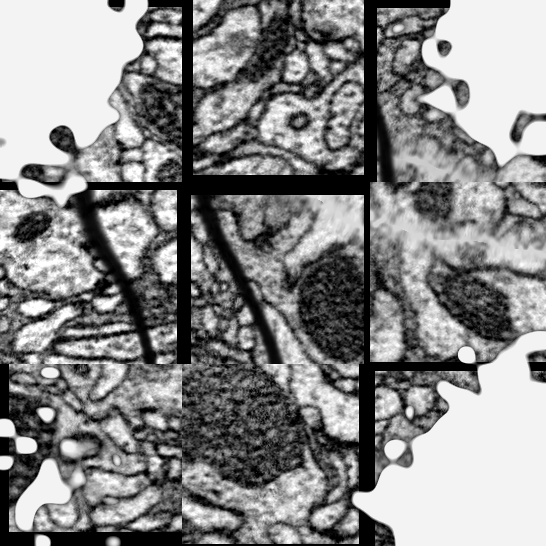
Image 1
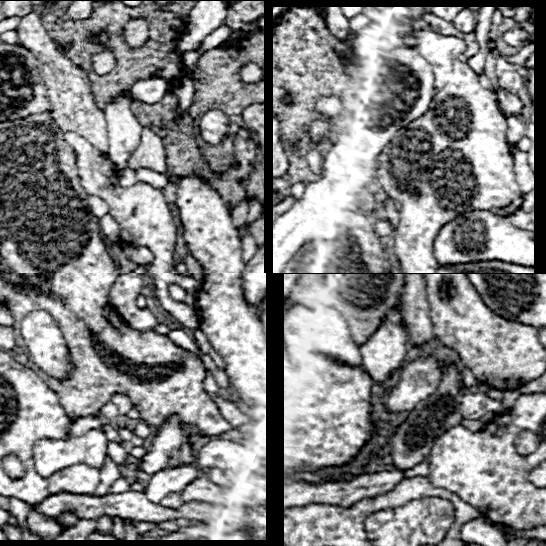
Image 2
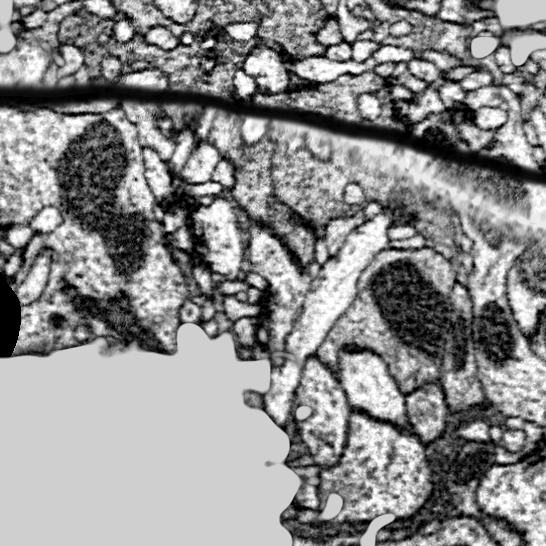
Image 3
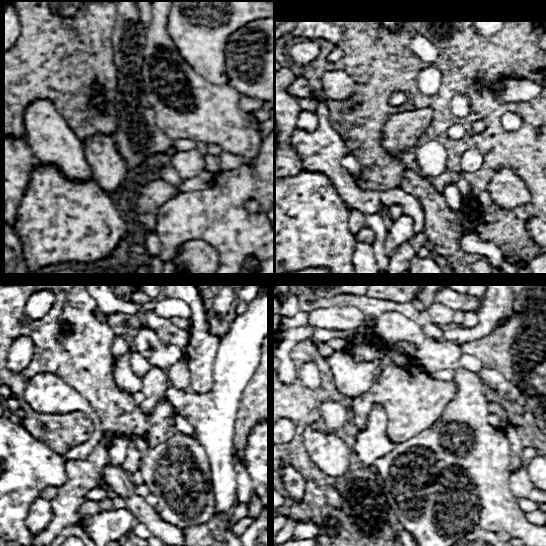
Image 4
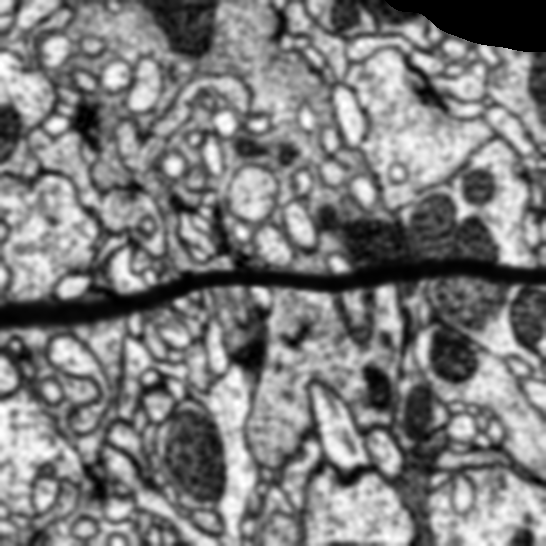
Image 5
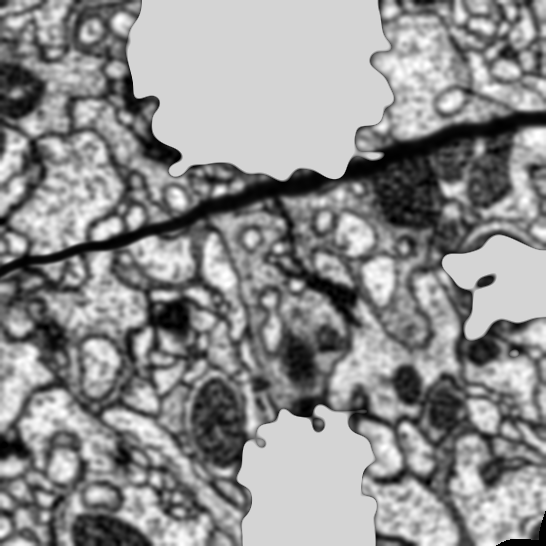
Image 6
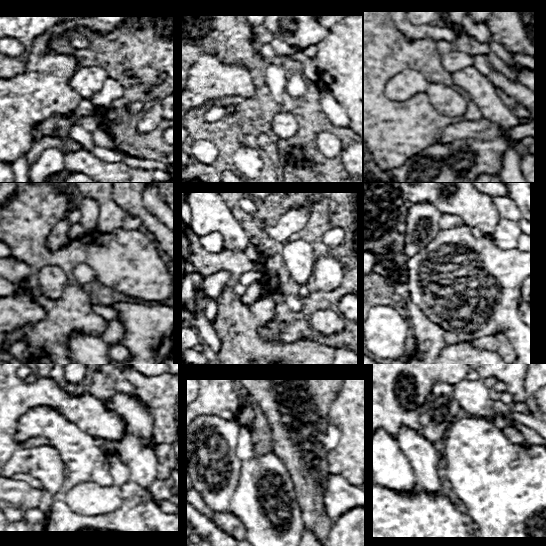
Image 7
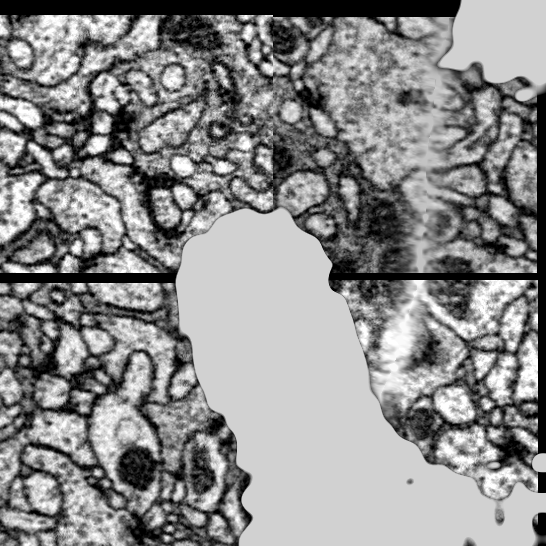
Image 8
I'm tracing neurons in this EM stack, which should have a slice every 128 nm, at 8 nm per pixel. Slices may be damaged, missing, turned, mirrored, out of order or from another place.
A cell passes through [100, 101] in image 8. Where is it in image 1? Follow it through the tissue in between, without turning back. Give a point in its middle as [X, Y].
[382, 402]

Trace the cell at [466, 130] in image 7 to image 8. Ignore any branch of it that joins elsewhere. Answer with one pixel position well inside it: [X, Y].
[450, 134]

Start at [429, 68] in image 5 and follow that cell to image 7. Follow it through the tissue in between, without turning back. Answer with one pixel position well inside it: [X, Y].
[483, 91]

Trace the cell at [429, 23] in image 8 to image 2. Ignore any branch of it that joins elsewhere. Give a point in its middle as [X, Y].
[464, 21]

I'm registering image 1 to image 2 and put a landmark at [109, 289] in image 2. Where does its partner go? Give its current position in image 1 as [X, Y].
[327, 504]

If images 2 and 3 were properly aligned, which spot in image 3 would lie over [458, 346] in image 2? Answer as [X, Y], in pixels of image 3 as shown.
[501, 384]

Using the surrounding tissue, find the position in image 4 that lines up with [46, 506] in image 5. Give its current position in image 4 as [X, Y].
[34, 527]

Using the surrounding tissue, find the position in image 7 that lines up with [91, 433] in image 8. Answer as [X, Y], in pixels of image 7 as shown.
[94, 401]

